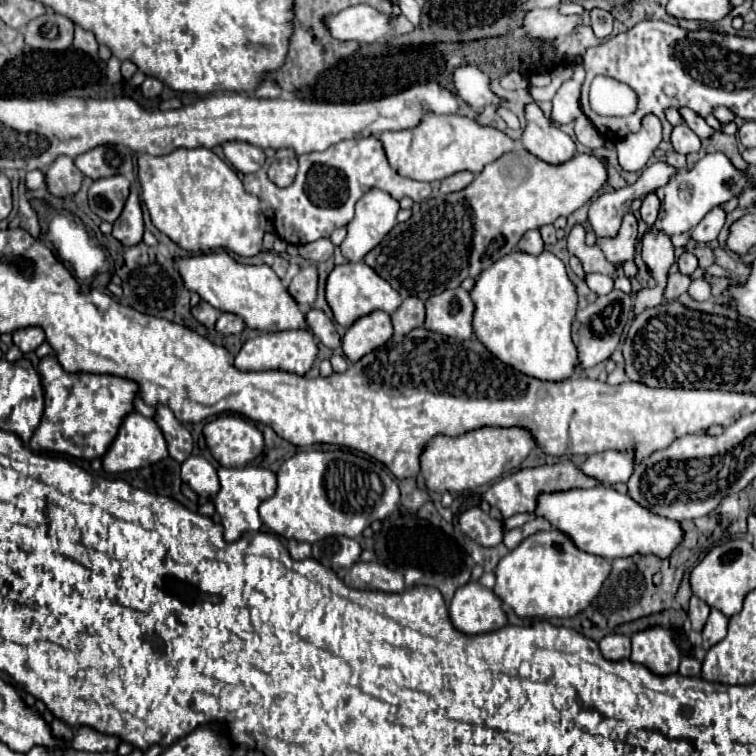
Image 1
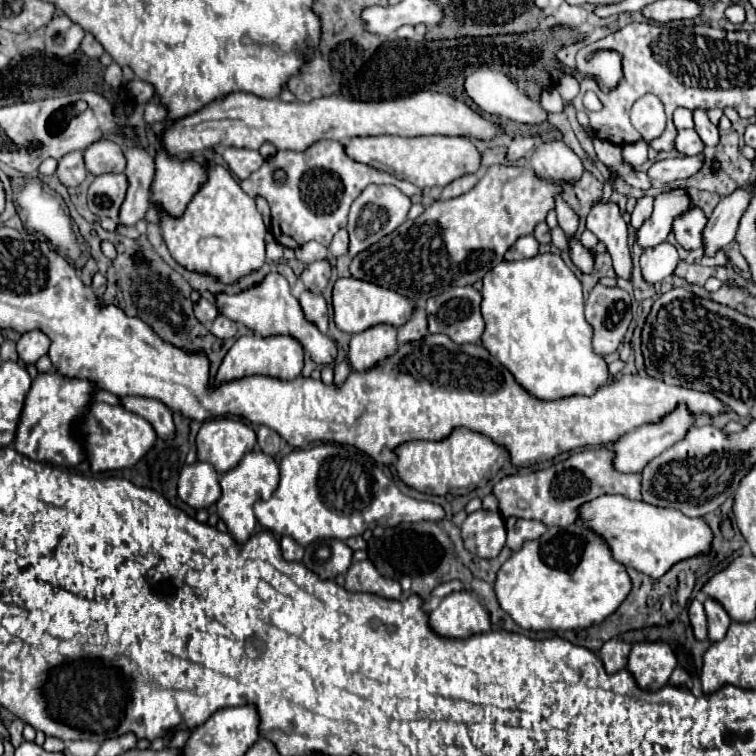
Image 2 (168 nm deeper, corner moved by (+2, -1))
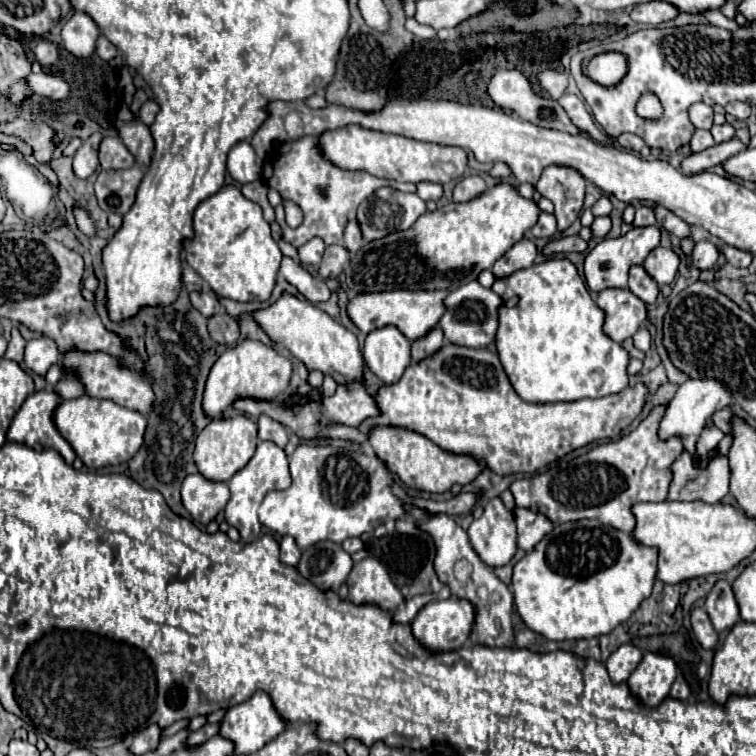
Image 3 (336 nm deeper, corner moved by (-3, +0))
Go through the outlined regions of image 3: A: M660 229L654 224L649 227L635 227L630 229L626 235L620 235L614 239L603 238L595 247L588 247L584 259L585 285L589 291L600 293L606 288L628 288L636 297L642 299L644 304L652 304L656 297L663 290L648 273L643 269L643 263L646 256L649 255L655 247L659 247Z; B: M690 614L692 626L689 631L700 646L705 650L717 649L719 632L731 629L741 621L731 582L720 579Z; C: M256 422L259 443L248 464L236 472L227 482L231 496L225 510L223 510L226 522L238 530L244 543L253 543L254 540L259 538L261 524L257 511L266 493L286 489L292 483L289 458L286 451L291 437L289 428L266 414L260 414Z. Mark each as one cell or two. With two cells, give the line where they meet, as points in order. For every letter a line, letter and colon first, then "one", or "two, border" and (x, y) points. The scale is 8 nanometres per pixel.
A: two, border (642, 265), (635, 264), (628, 271), (627, 287)
B: two, border (701, 604), (709, 616), (711, 625), (718, 632)
C: two, border (259, 440), (272, 440), (285, 449)

